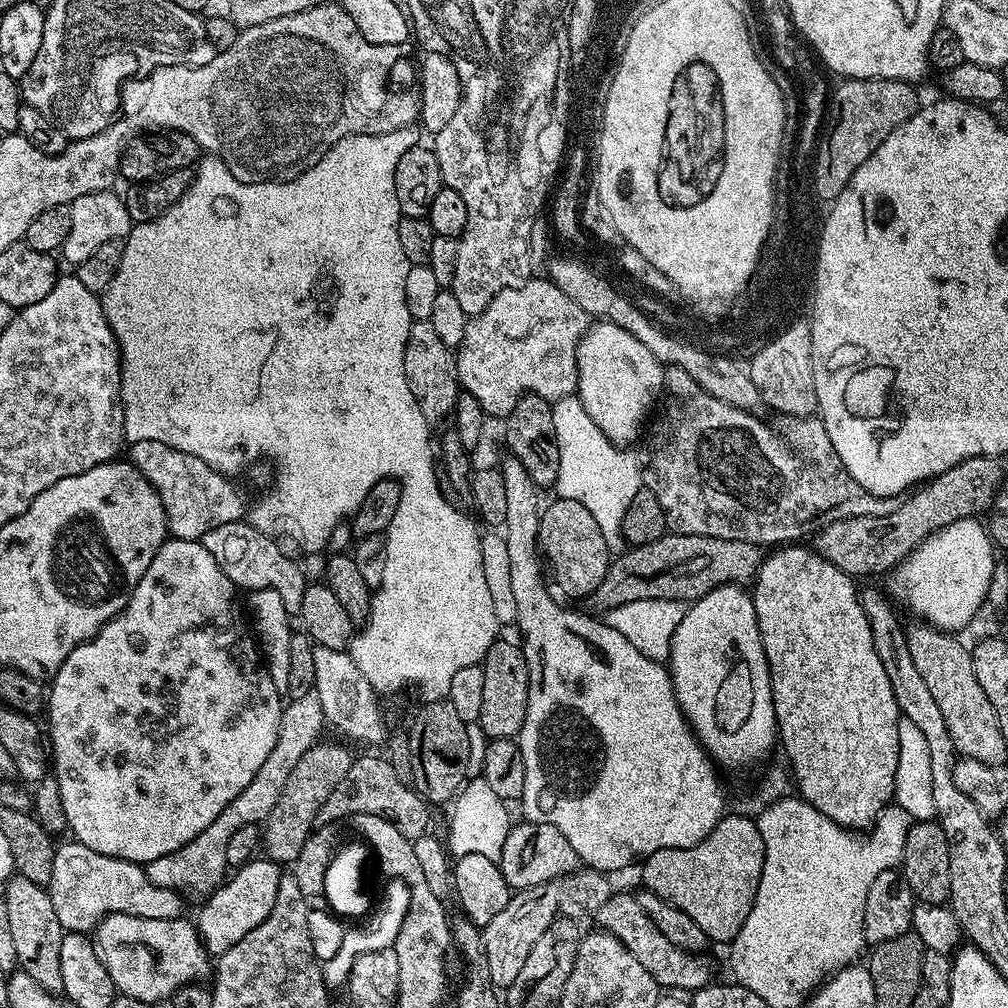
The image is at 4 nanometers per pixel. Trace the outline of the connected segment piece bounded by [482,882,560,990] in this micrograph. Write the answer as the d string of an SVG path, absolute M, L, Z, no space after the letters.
M553 882L519 889L512 895L510 902L506 902L506 907L495 918L490 918L488 924L483 925L484 953L486 954L486 962L490 962L490 978L497 989L506 990L512 985L514 978L518 978L518 974L522 971L522 965L526 963L530 950L534 950L534 942L538 942L538 938L542 938L543 932L546 931L546 926L550 926L550 922L554 922L559 915L558 883Z

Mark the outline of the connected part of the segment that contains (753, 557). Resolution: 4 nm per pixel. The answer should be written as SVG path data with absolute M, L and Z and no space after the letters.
M665 534L658 542L638 544L627 550L609 563L606 578L602 578L598 590L586 597L593 613L612 614L618 606L626 606L626 602L639 604L642 600L691 602L723 584L748 586L755 581L766 557L758 544L675 534Z

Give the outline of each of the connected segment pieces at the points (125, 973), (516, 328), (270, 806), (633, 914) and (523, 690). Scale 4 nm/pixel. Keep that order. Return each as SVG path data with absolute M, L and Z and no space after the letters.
M115 912L105 916L94 929L94 943L100 953L100 961L106 966L114 982L117 993L130 998L138 998L149 1006L156 1006L159 1000L167 1001L182 986L203 981L204 975L210 972L210 957L204 942L196 931L195 923L184 921L184 918L163 920L162 918L138 918L130 914Z
M529 278L521 288L507 288L506 290L502 290L490 302L490 306L486 306L486 310L482 310L478 315L469 319L466 326L466 334L462 338L459 348L455 349L456 376L460 379L460 387L465 393L472 395L477 400L481 410L485 414L489 417L500 416L500 418L507 418L514 410L515 404L529 393L541 396L541 398L551 402L573 395L576 392L576 383L578 382L576 351L580 345L581 338L588 331L589 327L590 317L588 313L582 310L582 306L574 298L566 298L566 294L562 294L562 290L558 290L558 286L554 286L552 281L547 278Z
M315 694L297 700L289 699L284 704L282 722L278 726L278 742L274 742L274 750L270 750L266 762L262 762L262 770L258 770L254 782L250 782L250 786L246 786L246 790L242 790L242 794L238 794L238 798L234 798L234 802L230 802L230 806L226 806L226 810L222 810L222 814L218 814L218 818L214 818L214 822L210 822L210 826L206 826L202 834L198 834L198 838L186 842L186 846L170 854L162 854L162 858L154 858L154 862L147 864L146 871L150 882L154 882L154 886L175 888L181 894L193 892L199 898L211 896L224 883L230 872L230 838L234 838L234 834L238 834L242 826L259 825L267 820L270 810L274 810L274 802L278 802L282 794L282 786L286 786L286 778L290 778L290 773L301 760L302 754L306 754L306 750L313 748L321 739L320 731L323 728L326 728L326 721L322 702Z
M617 891L608 899L606 906L602 906L602 910L594 920L595 923L600 923L597 925L603 931L614 934L624 943L626 950L630 950L630 954L634 954L634 958L638 958L638 962L642 962L642 966L650 970L652 977L660 983L661 989L692 994L697 988L713 983L712 968L703 960L705 957L683 952L678 946L674 946L674 942L668 941L658 930L658 926L654 926L650 918L646 918L646 910L638 906L635 895L627 896L626 893Z
M497 638L485 654L482 667L486 687L482 693L482 714L478 721L478 728L485 732L485 737L494 740L510 740L519 737L522 722L526 718L530 686L530 670L524 657L523 647L519 643L511 644L504 638Z

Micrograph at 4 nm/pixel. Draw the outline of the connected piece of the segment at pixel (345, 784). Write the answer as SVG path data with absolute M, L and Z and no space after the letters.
M360 756L353 759L350 770L346 770L346 778L338 782L338 786L322 802L320 820L340 820L358 814L378 814L386 818L407 840L417 840L429 835L428 811L430 805L407 779L400 777L400 772L388 760L380 756Z

